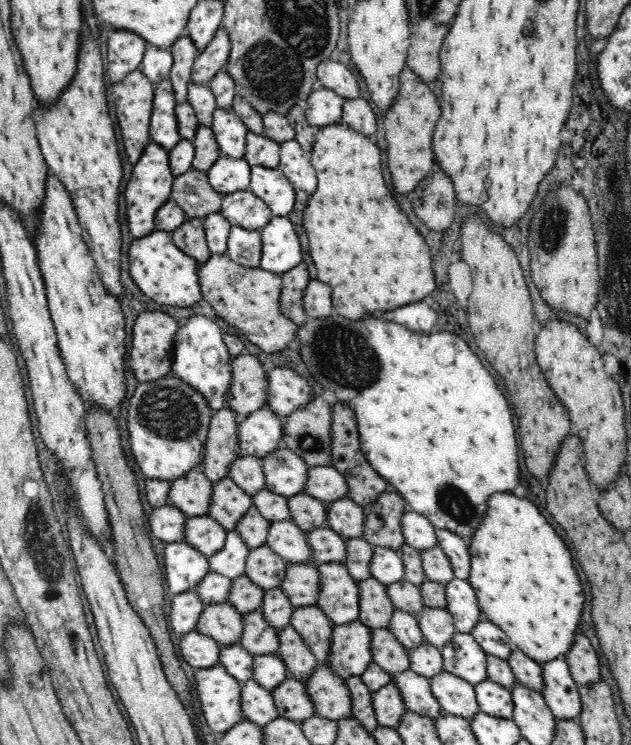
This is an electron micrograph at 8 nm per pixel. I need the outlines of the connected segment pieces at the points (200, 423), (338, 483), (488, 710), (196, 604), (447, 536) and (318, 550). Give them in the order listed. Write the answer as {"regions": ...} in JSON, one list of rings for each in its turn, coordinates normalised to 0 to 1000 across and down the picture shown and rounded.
{"regions":[[[[273,501],[257,505],[250,510],[223,511],[204,537],[201,565],[206,601],[222,631],[230,636],[230,642],[273,646],[298,636],[301,631],[314,628],[317,617],[323,615],[320,604],[323,591],[330,588],[330,572],[333,572],[338,553],[317,526]]],[[[491,626],[483,660],[513,677],[552,667],[552,648],[529,626]]],[[[773,910],[761,918],[754,918],[751,926],[762,956],[799,965],[813,964],[811,930],[797,919],[786,918]]],[[[307,792],[288,795],[271,801],[269,840],[279,851],[311,847],[314,830],[326,812]]],[[[689,709],[689,715],[691,723],[694,723],[694,733],[710,745],[721,773],[729,779],[742,780],[742,776],[745,776],[745,740],[742,740],[742,729],[712,711]]],[[[521,706],[485,713],[485,726],[501,756],[547,756],[548,728]]]]}

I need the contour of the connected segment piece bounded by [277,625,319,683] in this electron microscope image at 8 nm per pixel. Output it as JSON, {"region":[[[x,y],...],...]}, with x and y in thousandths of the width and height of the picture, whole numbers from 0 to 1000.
{"region":[[[463,839],[441,844],[439,848],[444,860],[441,881],[450,887],[455,905],[460,905],[461,910],[485,917],[506,891],[502,883]]]}

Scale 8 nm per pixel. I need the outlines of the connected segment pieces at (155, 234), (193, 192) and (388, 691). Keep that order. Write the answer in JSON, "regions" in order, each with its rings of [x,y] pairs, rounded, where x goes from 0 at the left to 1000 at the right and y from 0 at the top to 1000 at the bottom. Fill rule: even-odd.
{"regions":[[[[246,309],[236,317],[214,321],[201,345],[212,380],[235,400],[247,403],[250,408],[301,413],[322,401],[315,370],[311,366],[317,354],[276,328],[273,313]]],[[[301,227],[276,238],[271,267],[285,275],[300,294],[326,294],[336,285],[350,285],[352,260],[336,252],[325,230]]],[[[618,915],[601,926],[590,928],[590,937],[591,953],[601,974],[628,979],[635,970],[639,957],[647,953],[631,922]]]]}

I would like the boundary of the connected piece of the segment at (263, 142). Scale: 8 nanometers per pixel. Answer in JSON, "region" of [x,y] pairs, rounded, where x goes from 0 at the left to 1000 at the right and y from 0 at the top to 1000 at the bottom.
{"region":[[[393,176],[390,179],[388,213],[398,224],[439,226],[442,223],[442,192]]]}

